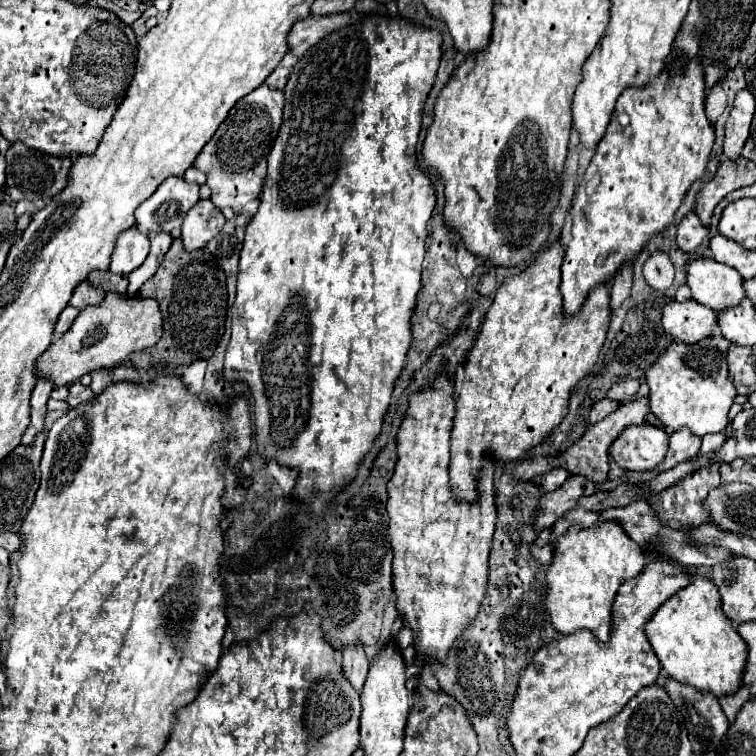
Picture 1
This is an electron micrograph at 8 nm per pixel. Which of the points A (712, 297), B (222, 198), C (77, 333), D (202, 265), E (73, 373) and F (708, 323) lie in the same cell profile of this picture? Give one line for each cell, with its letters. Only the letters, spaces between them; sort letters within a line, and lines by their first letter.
A
B
C E
D
F

